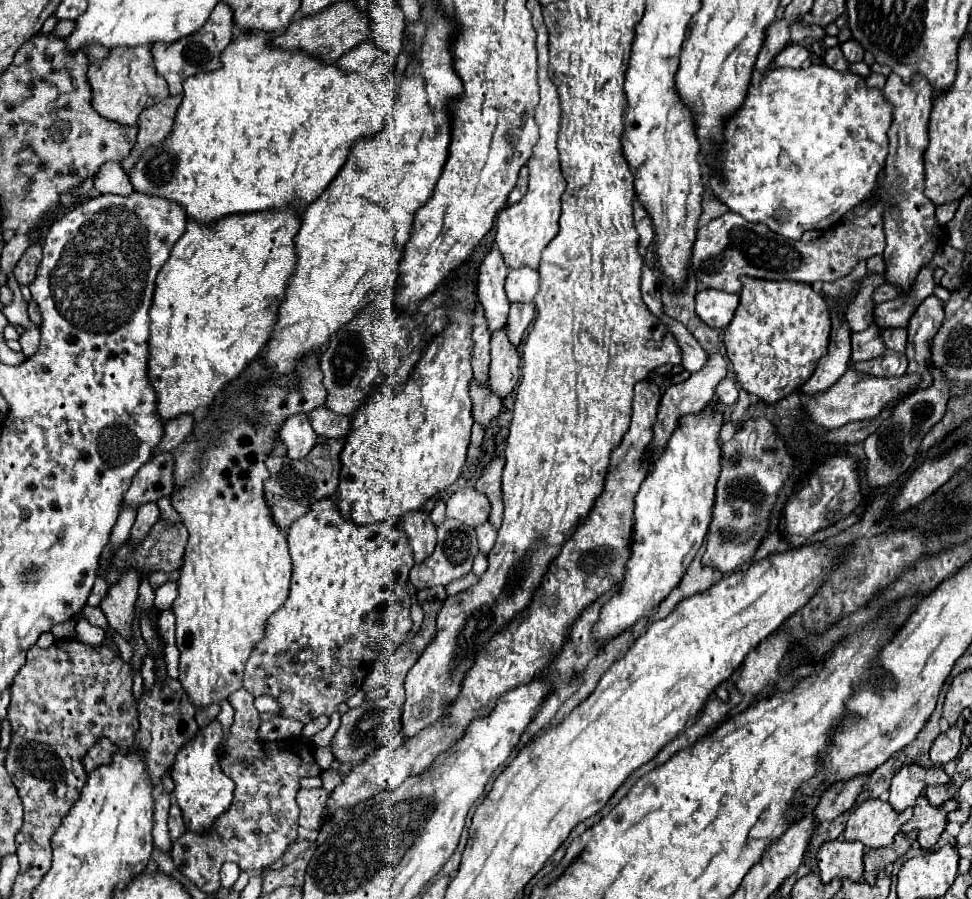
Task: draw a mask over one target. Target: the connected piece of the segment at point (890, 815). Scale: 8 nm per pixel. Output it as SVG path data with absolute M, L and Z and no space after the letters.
M879 798L865 800L847 820L845 840L863 842L867 848L881 848L893 844L899 828L913 816L913 808L895 812L889 802Z

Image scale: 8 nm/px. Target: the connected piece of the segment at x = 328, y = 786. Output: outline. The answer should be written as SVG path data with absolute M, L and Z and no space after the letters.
M325 770L325 772L321 774L321 780L323 780L323 788L325 788L327 792L333 792L333 788L335 788L337 784L341 784L341 776L339 776L335 770Z

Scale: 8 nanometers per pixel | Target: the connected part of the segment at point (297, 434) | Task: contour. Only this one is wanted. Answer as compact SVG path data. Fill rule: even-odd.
M297 414L293 418L289 418L281 432L279 438L285 446L285 454L293 460L305 458L309 454L309 450L317 444L317 434L313 432L307 414Z

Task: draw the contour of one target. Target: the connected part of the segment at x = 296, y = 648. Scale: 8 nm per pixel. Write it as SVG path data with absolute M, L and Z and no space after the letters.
M321 498L321 500L315 500L309 508L309 512L295 520L291 526L289 526L289 552L291 552L291 558L293 558L293 574L291 574L291 586L289 586L289 596L285 600L285 604L273 612L273 616L269 616L267 620L267 628L265 628L265 636L253 646L253 652L245 664L245 680L243 680L243 686L253 694L253 696L261 696L261 694L271 694L273 698L279 700L283 712L281 716L289 716L289 718L295 718L303 724L309 724L311 720L315 720L317 716L321 714L327 714L331 716L339 704L343 704L347 698L351 698L357 690L361 690L361 684L365 680L365 676L368 676L371 672L371 667L375 664L375 660L379 658L381 653L393 654L407 638L407 632L413 628L413 620L409 616L409 608L411 608L411 596L407 594L407 576L409 576L409 570L413 568L415 560L413 560L413 550L409 548L409 540L405 536L405 532L385 520L385 522L377 522L377 524L367 524L367 526L357 526L353 524L351 520L343 520L339 516L339 508L335 506L335 502L331 498Z

